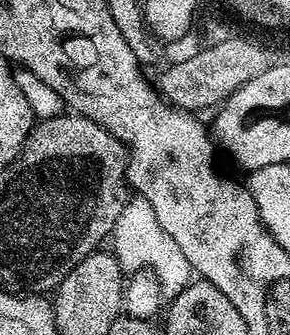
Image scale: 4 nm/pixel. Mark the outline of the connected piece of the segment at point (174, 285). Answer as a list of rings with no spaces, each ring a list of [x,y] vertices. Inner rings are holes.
[[[134,195],[129,198],[120,211],[120,219],[116,219],[112,234],[112,251],[121,263],[123,270],[137,271],[140,269],[154,269],[163,294],[173,299],[180,291],[184,291],[192,281],[192,270],[188,259],[184,259],[184,251],[176,244],[176,239],[160,227],[156,219],[156,211],[148,203],[148,199]],[[166,252],[170,253],[166,253]],[[166,253],[166,254],[162,254]]]

